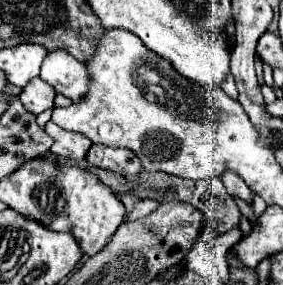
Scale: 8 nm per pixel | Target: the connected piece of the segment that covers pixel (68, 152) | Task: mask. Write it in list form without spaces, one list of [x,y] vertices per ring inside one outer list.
[[[52,121],[46,123],[44,131],[54,139],[54,145],[50,147],[50,151],[54,155],[62,155],[62,157],[68,157],[68,159],[82,159],[82,157],[86,157],[86,151],[92,145],[92,141],[88,137],[84,137],[82,133],[66,131]]]

